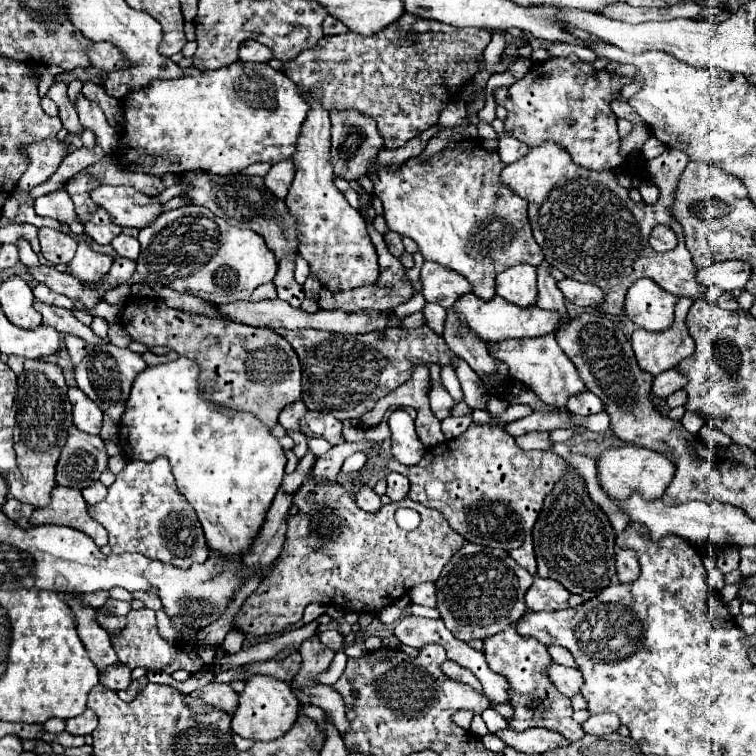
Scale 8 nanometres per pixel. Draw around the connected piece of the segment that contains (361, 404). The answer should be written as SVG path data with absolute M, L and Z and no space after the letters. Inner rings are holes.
M427 325L417 331L407 329L387 329L373 331L367 335L335 335L325 331L277 331L285 337L301 363L301 385L303 385L303 403L309 411L331 413L335 419L345 421L355 415L365 415L371 407L389 391L397 389L405 381L411 379L411 371L415 365L431 365L453 367L457 359L455 353L449 351L443 337L433 333ZM419 339L419 347L413 343Z

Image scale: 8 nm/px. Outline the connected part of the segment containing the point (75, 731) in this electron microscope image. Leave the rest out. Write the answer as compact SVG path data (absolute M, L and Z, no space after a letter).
M85 709L81 715L67 719L65 731L69 735L81 735L81 737L85 737L85 735L91 735L95 731L95 727L97 727L97 715L91 709Z

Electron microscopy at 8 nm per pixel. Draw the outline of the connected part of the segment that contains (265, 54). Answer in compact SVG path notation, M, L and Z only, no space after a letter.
M255 41L241 43L241 47L239 47L239 59L241 59L241 61L267 63L271 57L273 57L271 51L267 51L267 47L263 47L261 43L255 43Z

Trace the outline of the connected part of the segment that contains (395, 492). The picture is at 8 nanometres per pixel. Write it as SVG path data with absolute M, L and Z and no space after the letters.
M391 471L387 475L387 497L391 501L401 501L409 493L409 479L403 477L401 473Z

